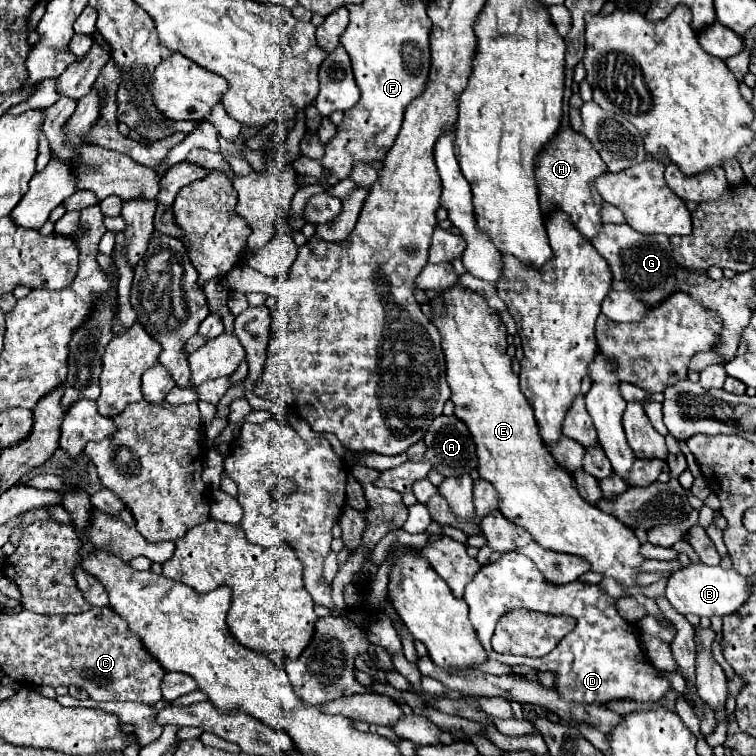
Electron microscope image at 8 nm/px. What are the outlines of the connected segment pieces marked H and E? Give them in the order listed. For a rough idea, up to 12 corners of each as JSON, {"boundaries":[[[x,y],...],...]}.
{"boundaries":[[[559,129],[537,157],[543,215],[563,211],[593,241],[607,167],[587,137]],[[481,295],[441,297],[455,415],[499,511],[545,549],[637,583],[635,533],[583,501],[541,441]]]}

